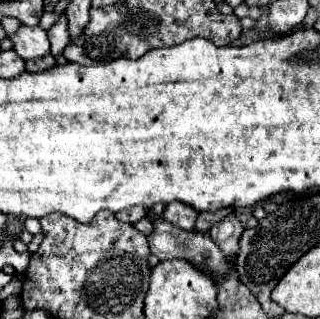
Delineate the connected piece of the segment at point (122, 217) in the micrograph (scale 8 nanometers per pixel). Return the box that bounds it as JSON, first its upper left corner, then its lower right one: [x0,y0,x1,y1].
[117,207,145,225]

